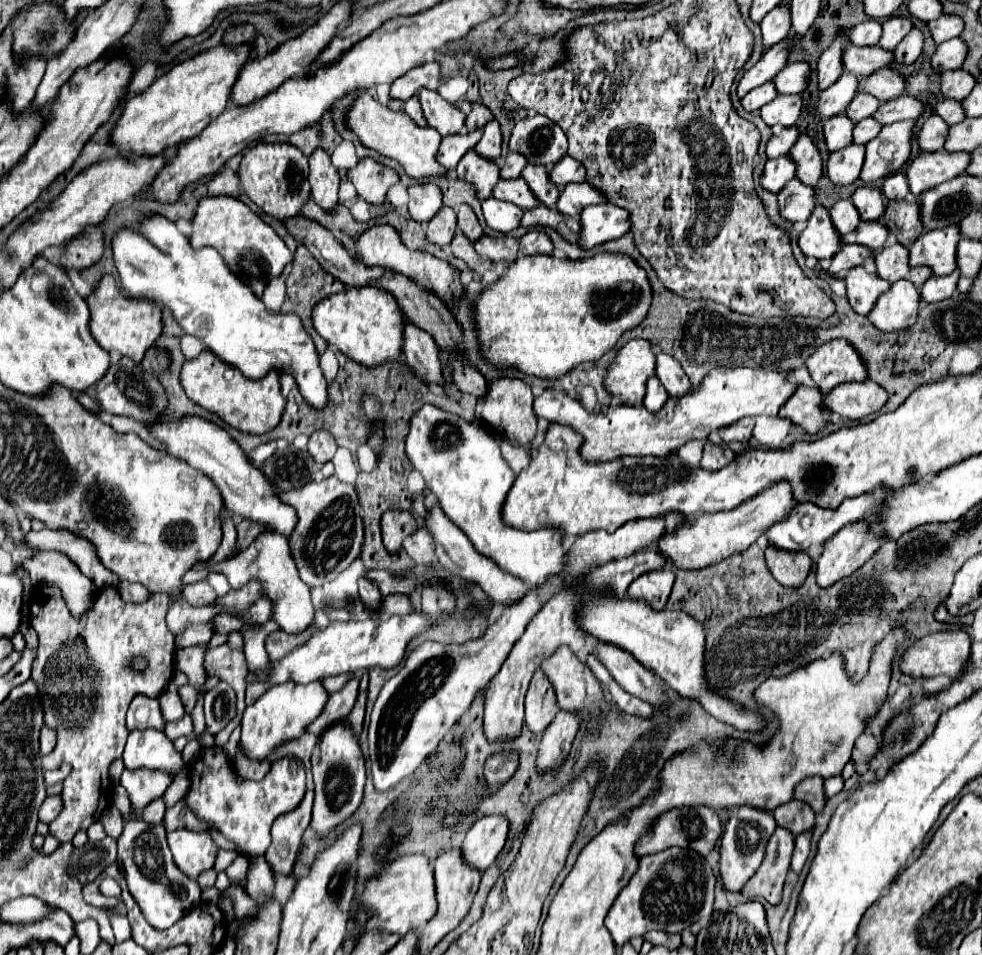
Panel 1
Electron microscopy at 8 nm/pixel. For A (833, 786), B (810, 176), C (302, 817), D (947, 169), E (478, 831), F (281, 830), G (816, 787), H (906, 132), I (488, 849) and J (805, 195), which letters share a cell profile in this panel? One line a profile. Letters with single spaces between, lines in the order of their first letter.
A
B
C F
D
E I
G
H
J

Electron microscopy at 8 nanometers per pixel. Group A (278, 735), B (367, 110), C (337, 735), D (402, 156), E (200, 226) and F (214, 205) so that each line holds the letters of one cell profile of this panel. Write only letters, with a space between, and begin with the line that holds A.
A
B D
C
E F

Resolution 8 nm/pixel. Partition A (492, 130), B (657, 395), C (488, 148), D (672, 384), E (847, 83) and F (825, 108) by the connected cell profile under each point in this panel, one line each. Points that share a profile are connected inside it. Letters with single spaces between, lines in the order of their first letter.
A C
B
D
E F

